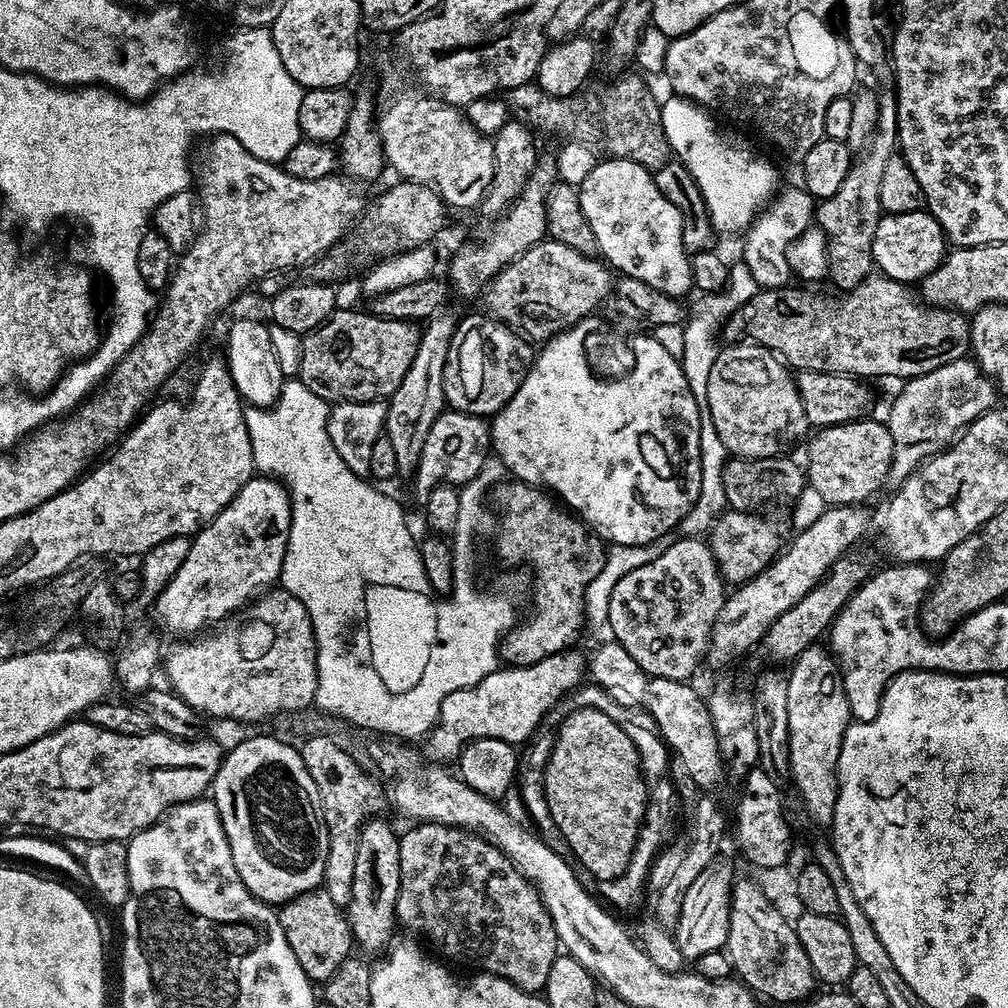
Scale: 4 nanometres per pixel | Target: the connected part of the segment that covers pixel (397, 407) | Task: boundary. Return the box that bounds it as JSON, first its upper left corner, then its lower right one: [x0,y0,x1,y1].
[384,314,457,477]

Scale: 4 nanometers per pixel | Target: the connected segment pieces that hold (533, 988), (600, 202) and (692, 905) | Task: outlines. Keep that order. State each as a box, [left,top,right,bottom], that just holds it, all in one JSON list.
[[396,822,558,993],[578,158,693,298],[674,856,736,962]]

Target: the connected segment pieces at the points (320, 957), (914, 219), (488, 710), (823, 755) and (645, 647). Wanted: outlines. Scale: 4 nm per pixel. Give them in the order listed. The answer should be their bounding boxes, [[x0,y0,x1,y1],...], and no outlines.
[[278,890,353,982],[872,210,946,282],[426,651,585,762],[787,646,852,825],[607,538,726,681]]

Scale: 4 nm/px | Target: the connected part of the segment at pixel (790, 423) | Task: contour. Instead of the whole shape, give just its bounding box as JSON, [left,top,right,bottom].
[707,342,810,460]

